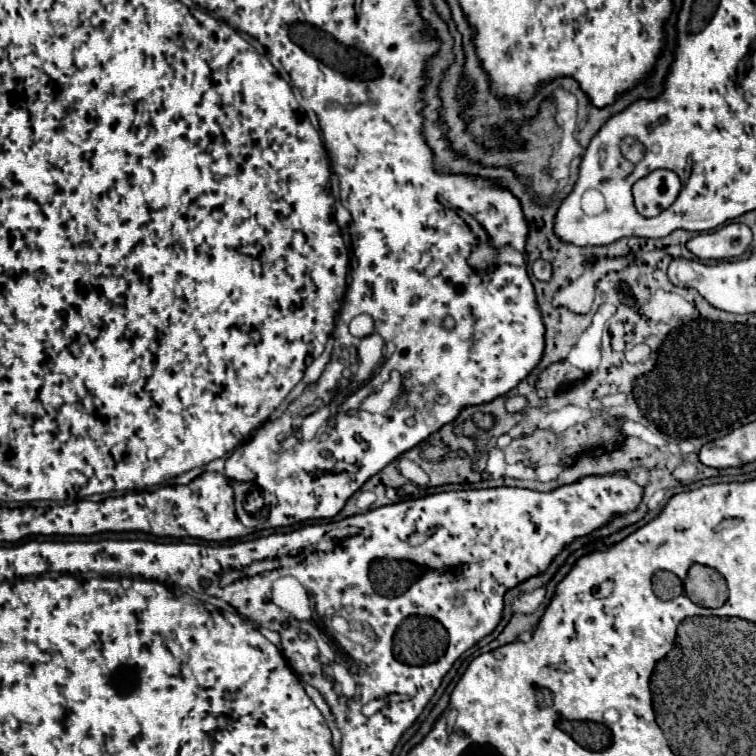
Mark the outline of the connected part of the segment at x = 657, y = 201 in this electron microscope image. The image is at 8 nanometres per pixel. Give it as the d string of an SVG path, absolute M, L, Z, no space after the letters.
M654 170L640 178L634 188L634 204L642 216L658 216L680 192L680 178L672 170Z

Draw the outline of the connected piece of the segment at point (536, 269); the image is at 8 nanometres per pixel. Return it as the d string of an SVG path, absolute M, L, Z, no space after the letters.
M536 260L532 264L532 274L538 278L538 280L550 280L552 276L552 264L546 262L546 260Z

